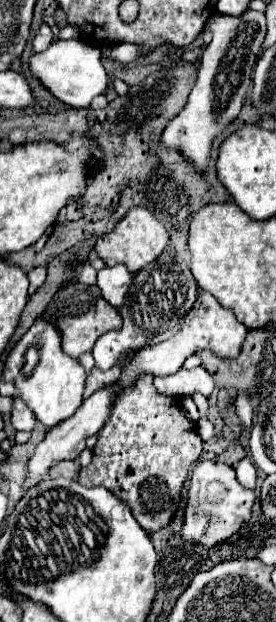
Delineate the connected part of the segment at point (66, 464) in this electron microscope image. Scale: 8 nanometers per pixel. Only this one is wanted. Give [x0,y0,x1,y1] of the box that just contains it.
[50,461,78,479]

